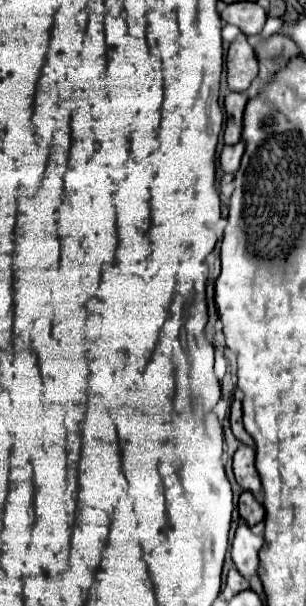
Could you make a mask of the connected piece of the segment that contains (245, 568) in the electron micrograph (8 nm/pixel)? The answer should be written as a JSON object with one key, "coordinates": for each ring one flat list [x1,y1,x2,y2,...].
{"coordinates":[[239,521,239,527,231,543,231,557,233,557,237,571,245,579,251,579,253,575,257,575,257,565,259,565,257,553,261,545,263,545,263,537,253,535,251,529,245,525,245,521]]}

